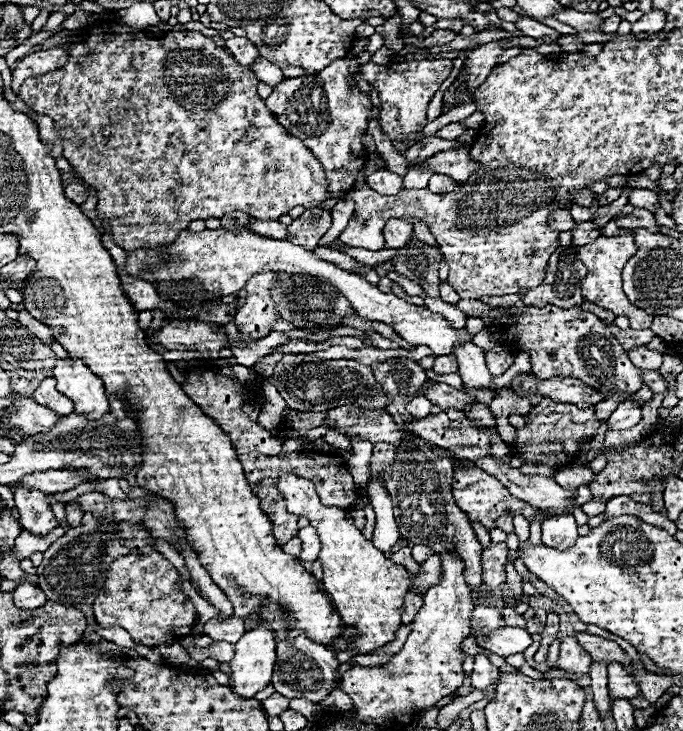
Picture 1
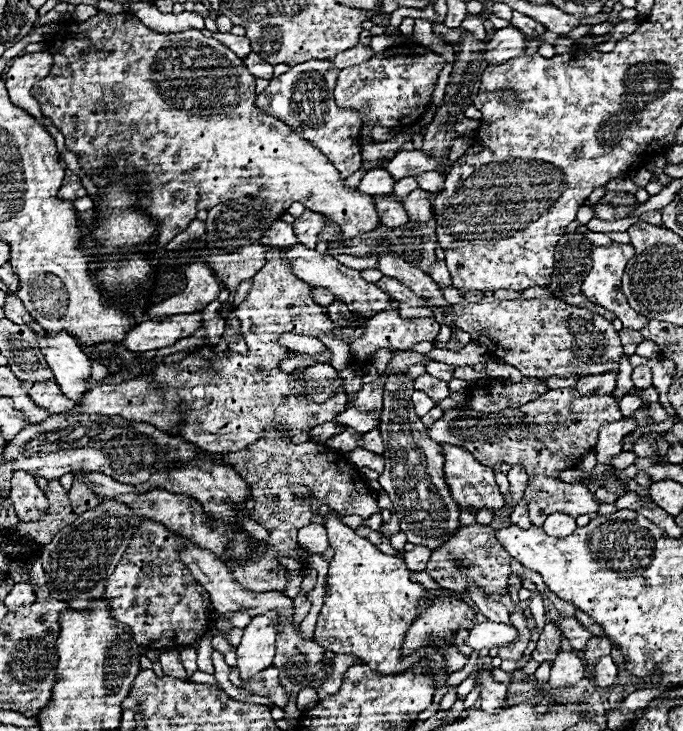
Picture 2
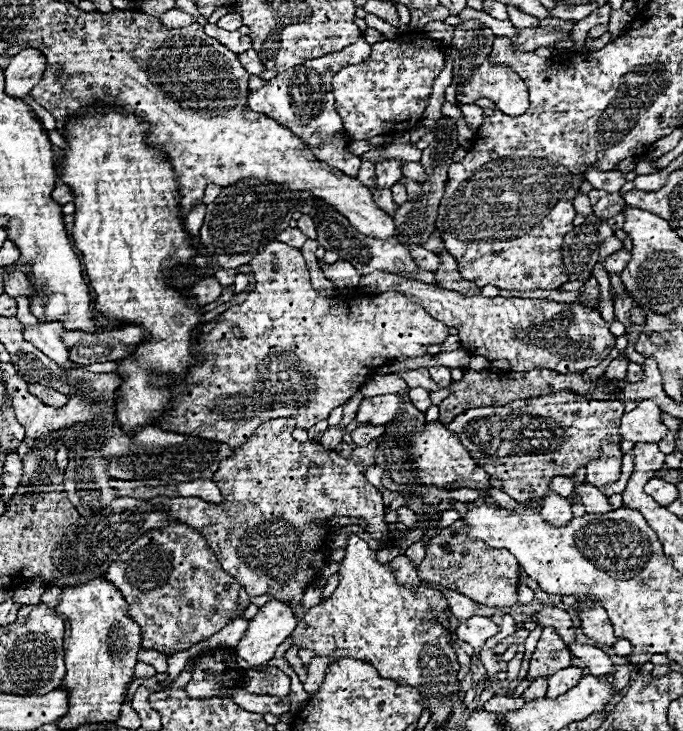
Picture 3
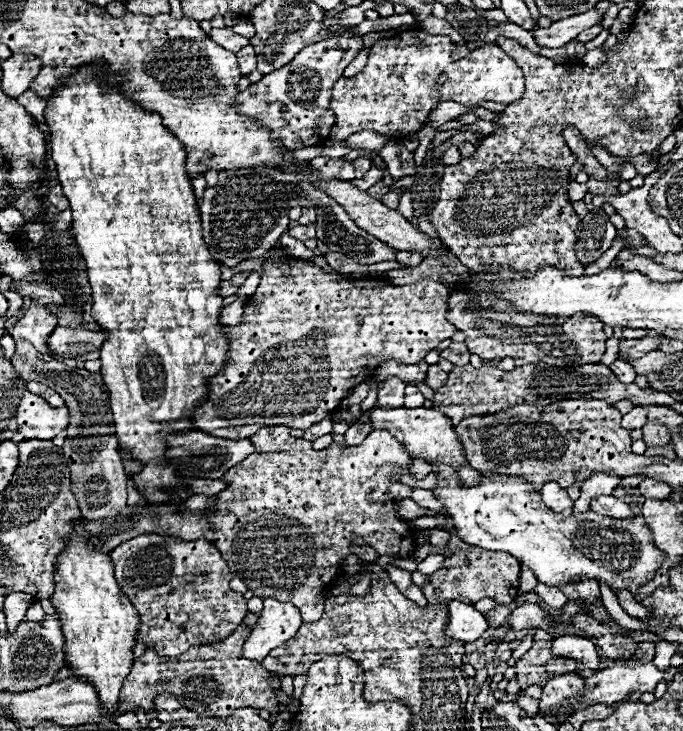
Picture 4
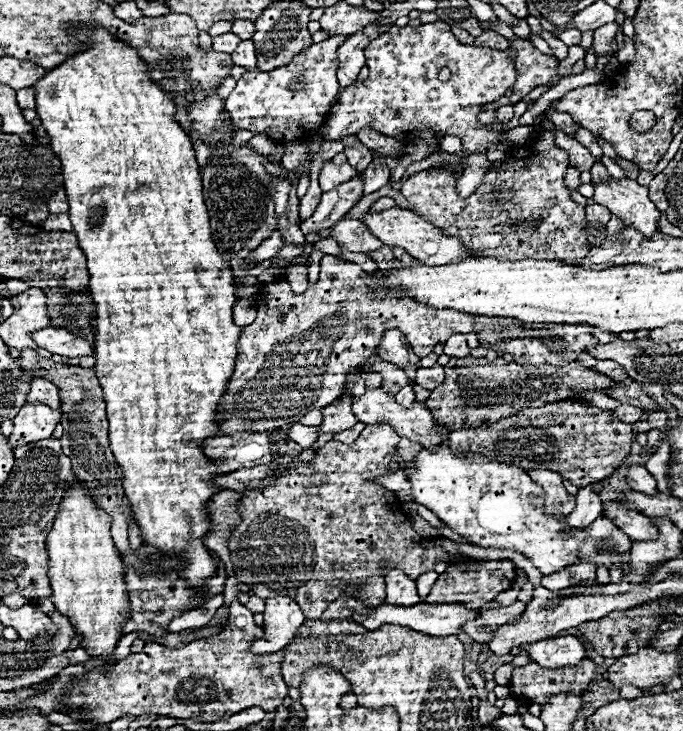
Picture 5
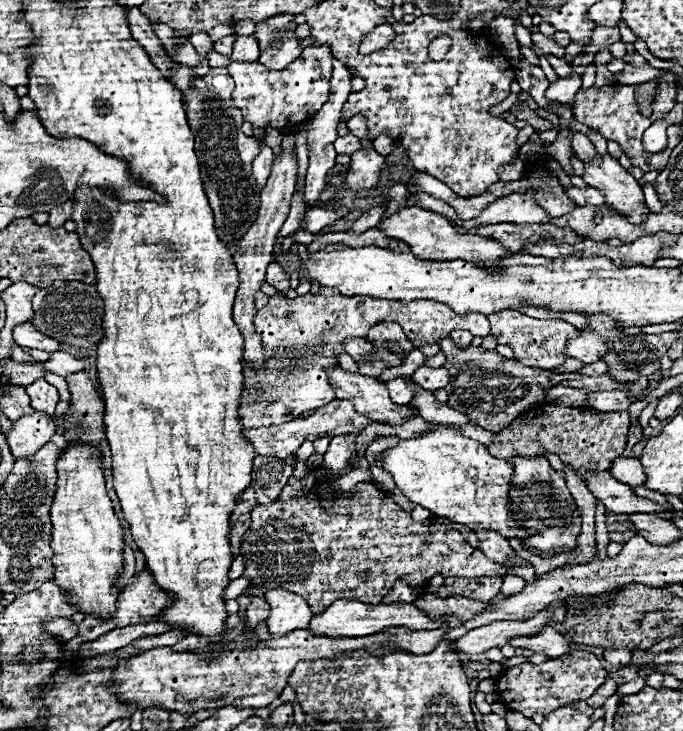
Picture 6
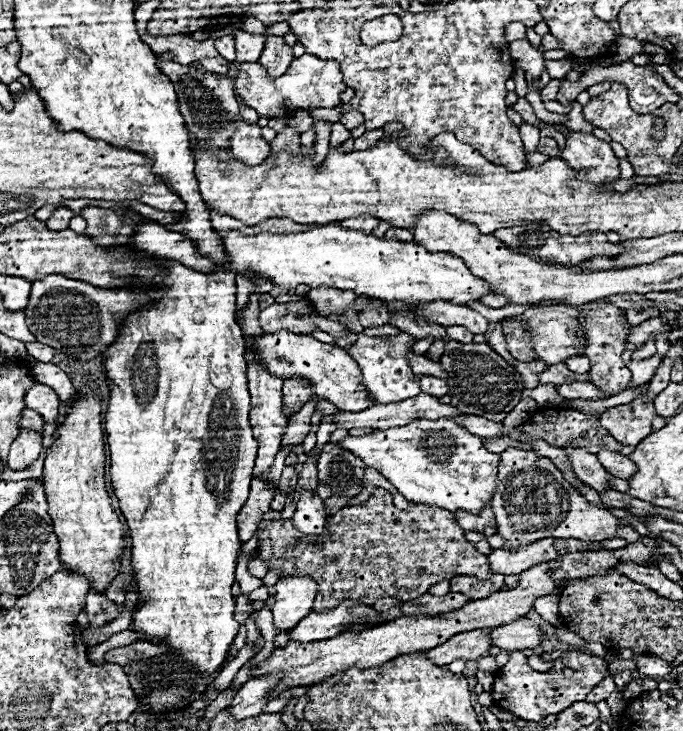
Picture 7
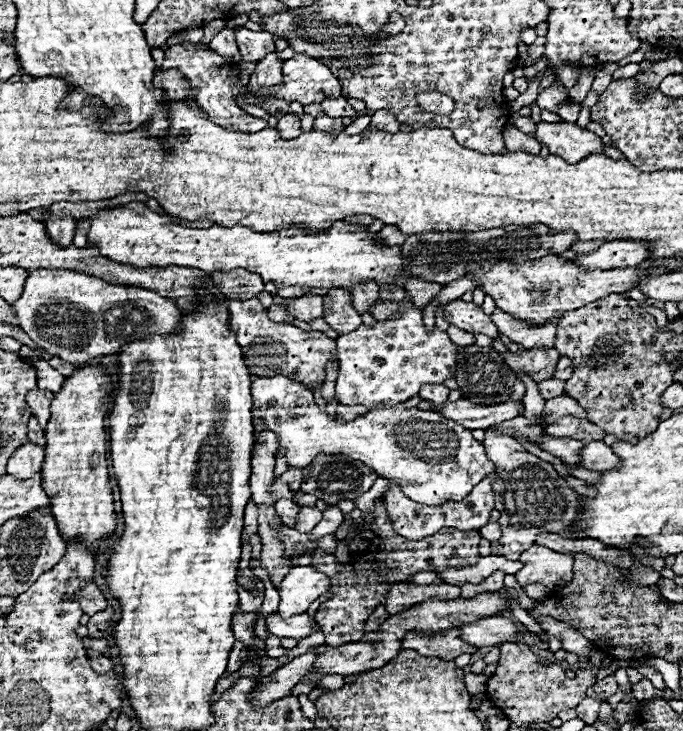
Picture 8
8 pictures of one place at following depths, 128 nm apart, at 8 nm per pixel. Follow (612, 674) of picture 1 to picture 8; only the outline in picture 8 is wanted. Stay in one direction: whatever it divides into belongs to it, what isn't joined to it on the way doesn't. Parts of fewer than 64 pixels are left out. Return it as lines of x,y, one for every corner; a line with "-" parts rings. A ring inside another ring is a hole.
484,618
460,626
460,638
476,648
486,648
502,642
514,642
520,636
516,622
510,618

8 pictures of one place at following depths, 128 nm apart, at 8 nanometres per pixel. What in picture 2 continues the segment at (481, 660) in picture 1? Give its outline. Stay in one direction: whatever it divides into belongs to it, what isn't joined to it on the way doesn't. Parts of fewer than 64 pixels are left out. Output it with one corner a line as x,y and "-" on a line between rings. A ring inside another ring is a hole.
480,666
480,684
482,684
482,692
480,692
480,700
482,700
482,710
488,712
496,712
496,710
504,710
504,706
508,706
508,698
506,698
506,684
494,682
492,680
492,666

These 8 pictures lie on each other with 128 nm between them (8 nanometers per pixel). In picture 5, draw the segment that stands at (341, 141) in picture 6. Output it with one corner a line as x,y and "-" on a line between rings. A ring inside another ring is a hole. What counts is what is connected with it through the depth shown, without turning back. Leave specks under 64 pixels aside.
360,144
360,146
344,146
342,152
346,154
348,164
352,164
358,172
364,170
364,166
368,166
368,160
372,160
372,154
364,144

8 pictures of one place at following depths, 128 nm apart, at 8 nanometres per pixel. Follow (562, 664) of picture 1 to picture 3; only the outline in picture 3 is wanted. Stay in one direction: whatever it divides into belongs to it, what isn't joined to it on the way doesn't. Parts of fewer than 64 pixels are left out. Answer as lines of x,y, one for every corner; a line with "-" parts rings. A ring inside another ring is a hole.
568,666
564,670
558,670
548,678
548,698
558,698
560,694
568,692
576,682
582,678
582,668
578,666

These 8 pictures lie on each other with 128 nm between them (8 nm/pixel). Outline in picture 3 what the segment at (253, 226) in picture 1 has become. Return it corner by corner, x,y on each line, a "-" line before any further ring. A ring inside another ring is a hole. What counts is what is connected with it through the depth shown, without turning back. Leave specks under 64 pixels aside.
288,228
288,230
284,230
276,240
280,240
280,242
288,242
288,246
292,246
292,248
302,248
304,242
306,242
308,238
306,238
304,234
300,234
298,228

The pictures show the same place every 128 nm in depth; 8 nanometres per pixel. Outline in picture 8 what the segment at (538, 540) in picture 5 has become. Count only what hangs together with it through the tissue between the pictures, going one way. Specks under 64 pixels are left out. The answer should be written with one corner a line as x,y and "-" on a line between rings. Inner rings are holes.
272,376
272,378
254,378
252,380
252,422
254,422
254,438
258,438
260,432
272,430
278,436
278,454
284,454
286,464
290,468
306,468
318,454
346,454
354,460
360,460
368,466
372,466
378,476
396,480
402,490
420,504
440,504
448,500
460,500
470,494
470,488
476,486
484,478
484,474
494,470
494,464
486,458
484,446
472,438
472,432
458,422
446,420
436,412
424,412
416,408
406,408
402,404
398,406
374,406
366,414
354,418
354,420
340,420
330,418
324,410
318,408
312,390
302,386
300,382
294,382
286,376

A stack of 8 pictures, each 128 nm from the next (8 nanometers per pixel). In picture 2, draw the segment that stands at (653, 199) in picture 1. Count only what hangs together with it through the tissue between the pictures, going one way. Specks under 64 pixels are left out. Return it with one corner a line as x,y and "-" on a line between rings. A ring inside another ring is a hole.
620,176
620,178
610,180
604,185
604,188
606,191
622,191
628,192
628,194
634,194
638,186
636,186
636,184
634,184
630,178
626,178
626,176
622,178
622,176

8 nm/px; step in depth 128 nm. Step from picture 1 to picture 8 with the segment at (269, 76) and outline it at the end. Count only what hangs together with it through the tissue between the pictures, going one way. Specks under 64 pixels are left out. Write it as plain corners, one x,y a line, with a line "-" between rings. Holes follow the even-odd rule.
238,28
236,30
236,42
242,54
242,60
246,62
258,62
264,58
264,54
274,52
274,34
268,32
254,32
248,28

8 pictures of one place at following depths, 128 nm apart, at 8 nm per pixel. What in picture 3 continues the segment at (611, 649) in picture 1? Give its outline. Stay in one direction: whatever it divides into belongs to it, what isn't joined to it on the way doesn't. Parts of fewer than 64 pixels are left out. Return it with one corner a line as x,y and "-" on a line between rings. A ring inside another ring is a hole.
542,608
538,612
534,612
532,616
528,616
536,622
536,626
544,628
544,626
552,626
556,630
556,634
568,644
574,642
574,630
572,630
572,620
568,616
566,610
562,608

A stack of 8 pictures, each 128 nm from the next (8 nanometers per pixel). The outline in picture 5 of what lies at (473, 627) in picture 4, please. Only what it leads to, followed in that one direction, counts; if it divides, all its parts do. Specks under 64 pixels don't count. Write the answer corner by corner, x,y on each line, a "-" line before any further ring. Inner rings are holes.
420,602
420,604
414,604
414,606
396,606
396,604
380,604
372,610
368,610
366,614
352,614
350,616
356,624
364,626
366,630
378,630
382,624
398,624
398,626
408,626
416,632
422,632
422,634
430,634
430,636
456,636
460,634
460,626
466,622
466,620
474,620
476,614
464,606
458,606
458,604
426,604
426,602

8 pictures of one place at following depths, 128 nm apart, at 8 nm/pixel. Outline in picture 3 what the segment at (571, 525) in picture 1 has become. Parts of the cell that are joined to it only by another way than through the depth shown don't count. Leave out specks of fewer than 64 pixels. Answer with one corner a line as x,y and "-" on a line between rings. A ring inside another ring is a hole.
550,492
546,498
544,498
544,504
542,504
542,514
548,522
552,522
552,526
564,526
564,522
570,522
572,520
572,506
570,506
570,500
568,498
562,498
560,494
556,492

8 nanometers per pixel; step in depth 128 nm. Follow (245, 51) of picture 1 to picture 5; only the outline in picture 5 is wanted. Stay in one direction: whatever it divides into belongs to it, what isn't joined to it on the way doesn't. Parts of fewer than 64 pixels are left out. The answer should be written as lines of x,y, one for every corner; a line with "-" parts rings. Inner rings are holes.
228,32
228,34
216,36
212,42
214,42
214,50
216,50
216,52
226,52
226,54
232,54
232,50
240,44
240,38
238,38
236,34

